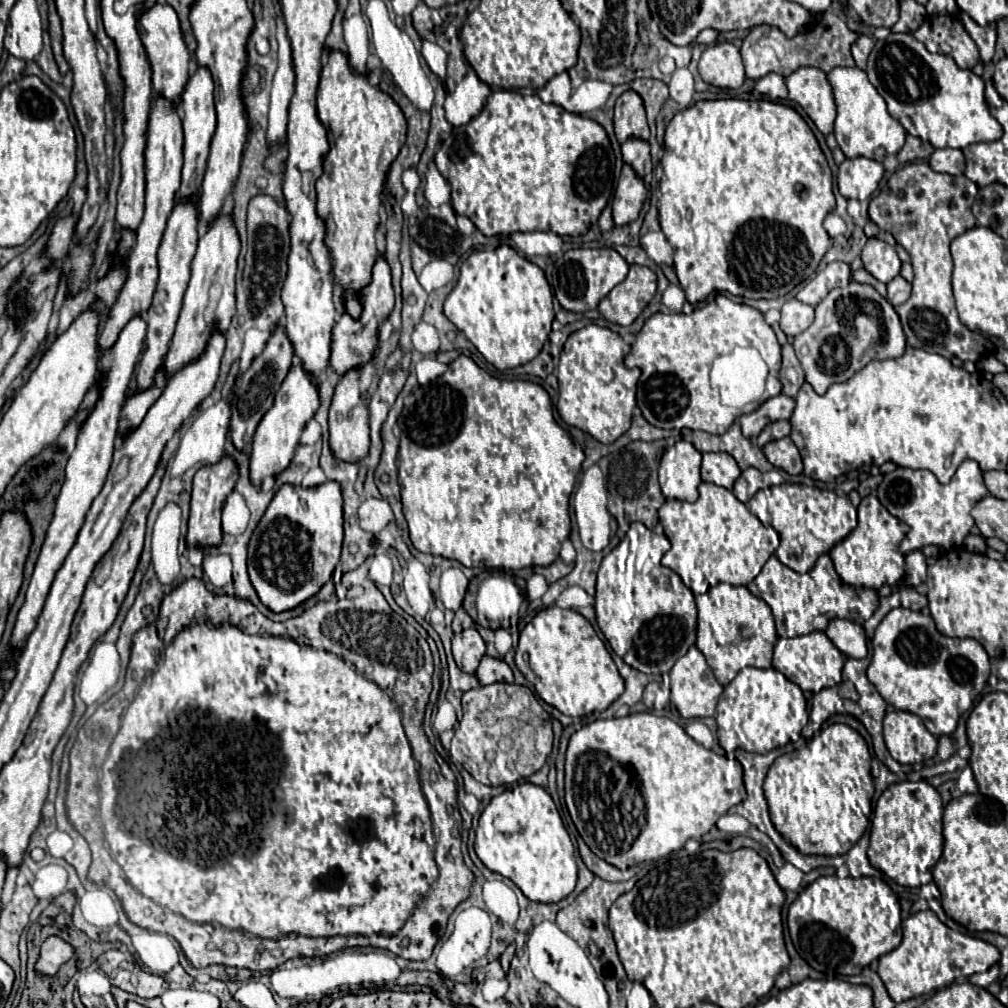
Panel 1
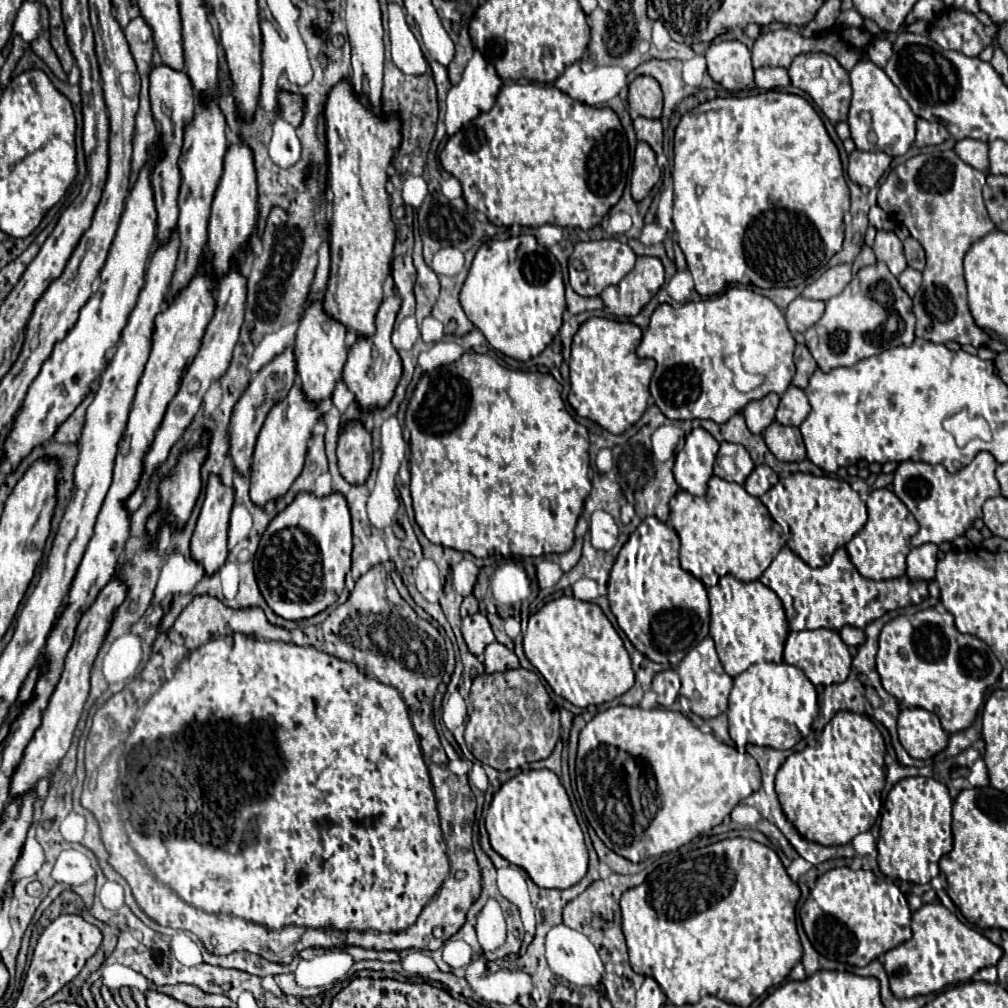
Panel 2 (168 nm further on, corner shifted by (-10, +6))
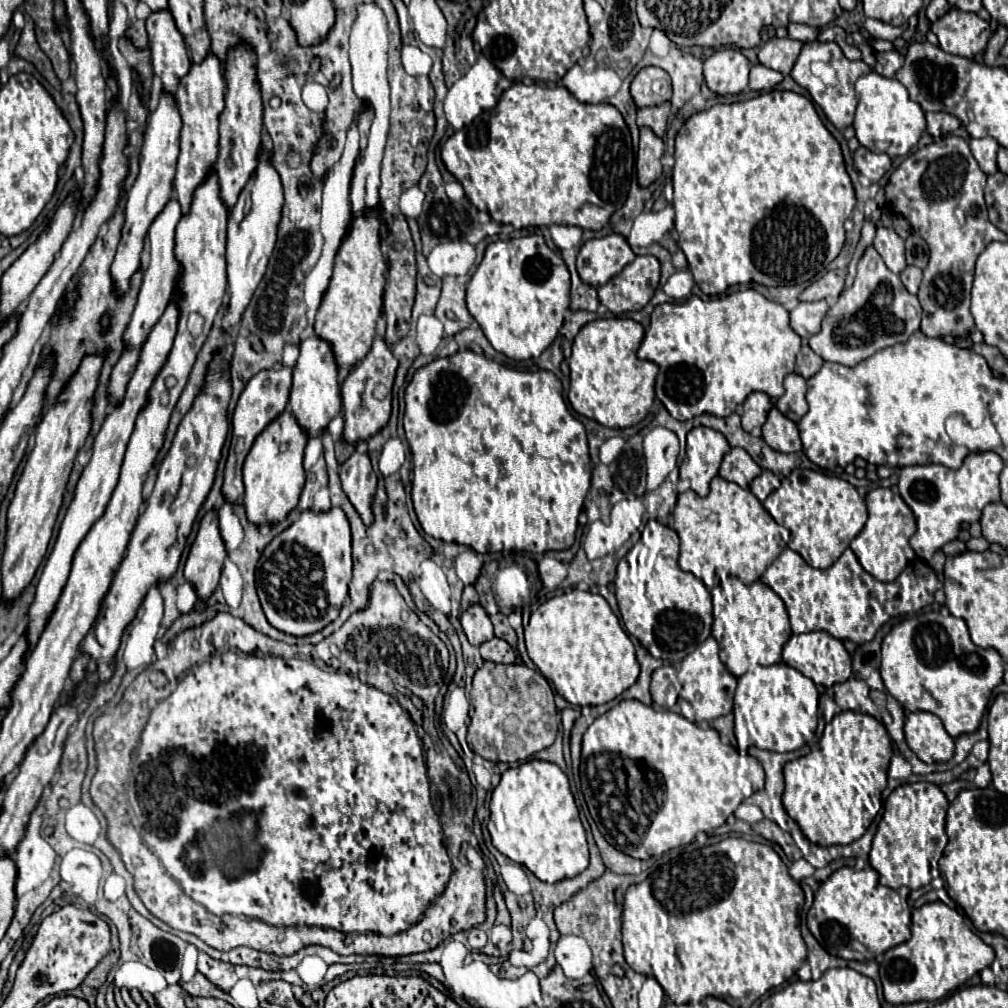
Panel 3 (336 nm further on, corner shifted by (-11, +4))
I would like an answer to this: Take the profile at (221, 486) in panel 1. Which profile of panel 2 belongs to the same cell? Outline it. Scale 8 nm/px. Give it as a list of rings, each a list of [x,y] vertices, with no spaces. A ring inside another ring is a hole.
[[[211,475],[205,491],[205,503],[197,519],[195,533],[191,537],[191,559],[205,569],[205,575],[213,575],[227,559],[227,527],[231,507],[233,507],[233,489],[225,487],[217,475]]]

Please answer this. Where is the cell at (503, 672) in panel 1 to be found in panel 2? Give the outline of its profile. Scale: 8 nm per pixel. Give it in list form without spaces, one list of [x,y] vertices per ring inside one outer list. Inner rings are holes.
[[[493,641],[485,647],[485,673],[495,673],[495,671],[507,671],[507,669],[517,669],[519,667],[519,659],[517,655],[507,649],[505,645]]]

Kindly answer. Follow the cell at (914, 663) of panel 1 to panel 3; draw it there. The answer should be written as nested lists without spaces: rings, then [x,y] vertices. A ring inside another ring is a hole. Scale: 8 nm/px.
[[[928,611],[906,617],[884,637],[880,675],[888,693],[898,699],[906,711],[930,711],[942,719],[950,737],[958,737],[978,729],[992,689],[1002,681],[1004,663],[996,649],[982,649],[972,643],[968,627],[962,619],[952,617],[950,613],[944,615],[940,611]]]

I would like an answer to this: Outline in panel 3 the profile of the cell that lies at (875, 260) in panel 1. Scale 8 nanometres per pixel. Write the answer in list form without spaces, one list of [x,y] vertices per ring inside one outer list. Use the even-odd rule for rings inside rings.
[[[878,227],[874,237],[874,249],[880,253],[886,267],[894,273],[902,273],[906,267],[904,259],[904,241],[896,235],[894,229]]]

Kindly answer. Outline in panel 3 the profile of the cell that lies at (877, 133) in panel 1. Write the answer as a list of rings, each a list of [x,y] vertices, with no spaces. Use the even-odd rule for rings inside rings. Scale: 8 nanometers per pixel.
[[[870,71],[856,81],[856,115],[854,115],[854,131],[856,139],[862,147],[874,153],[886,153],[890,157],[904,157],[922,137],[926,129],[926,119],[918,103],[910,101],[906,87],[896,79],[886,79]]]

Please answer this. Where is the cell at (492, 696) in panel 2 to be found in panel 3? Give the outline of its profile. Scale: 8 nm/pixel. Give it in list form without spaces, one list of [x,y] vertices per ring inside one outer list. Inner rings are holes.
[[[486,661],[474,675],[470,701],[474,705],[474,717],[468,725],[468,745],[476,755],[492,763],[520,765],[534,753],[548,749],[556,739],[558,711],[554,693],[542,673],[534,669]]]

